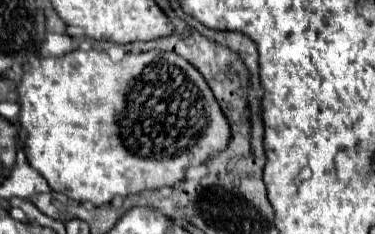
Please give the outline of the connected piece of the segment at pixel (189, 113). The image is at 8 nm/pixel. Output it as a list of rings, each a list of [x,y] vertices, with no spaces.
[[[73,50],[65,56],[59,58],[41,58],[39,64],[27,72],[23,72],[23,80],[17,84],[19,88],[19,104],[21,104],[21,116],[19,124],[23,130],[27,130],[27,140],[25,140],[25,154],[29,164],[47,180],[49,188],[55,192],[67,194],[75,202],[91,202],[93,206],[109,204],[115,196],[129,196],[129,194],[139,194],[145,190],[157,190],[163,186],[173,186],[175,182],[181,182],[185,178],[185,172],[189,166],[199,166],[203,164],[209,156],[221,152],[227,148],[229,142],[229,122],[223,122],[223,112],[207,86],[205,78],[175,52],[163,52],[163,50],[149,50],[141,54],[127,54],[123,60],[113,62],[107,52],[103,50]]]

